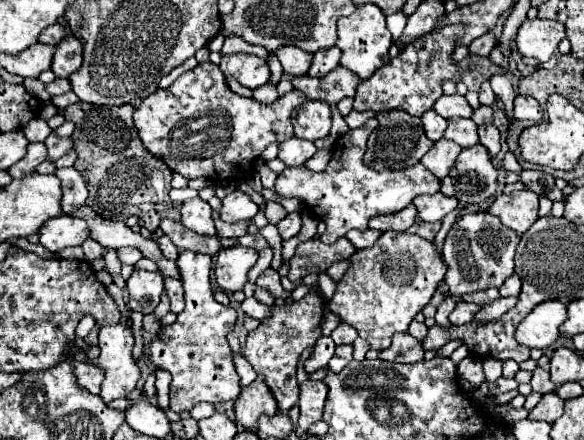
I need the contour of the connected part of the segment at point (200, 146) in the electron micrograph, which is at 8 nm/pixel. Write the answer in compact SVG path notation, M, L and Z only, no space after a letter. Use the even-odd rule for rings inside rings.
M201 62L195 70L179 76L169 88L147 96L133 114L143 146L167 162L173 172L185 178L221 178L235 168L243 168L261 156L271 142L293 136L291 114L305 102L297 89L279 96L273 104L261 104L229 90L223 72L213 62Z

